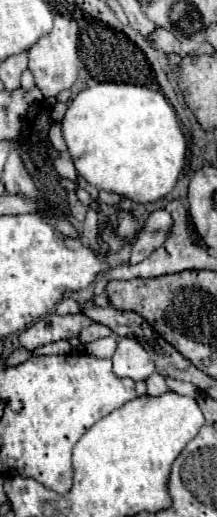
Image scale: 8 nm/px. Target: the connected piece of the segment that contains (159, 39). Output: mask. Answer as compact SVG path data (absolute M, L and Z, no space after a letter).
M156 29L156 33L152 35L152 39L154 39L154 49L158 49L158 51L164 51L164 53L176 53L178 49L180 49L180 43L178 43L178 39L174 37L174 33L170 33L170 31L166 31L166 29Z

